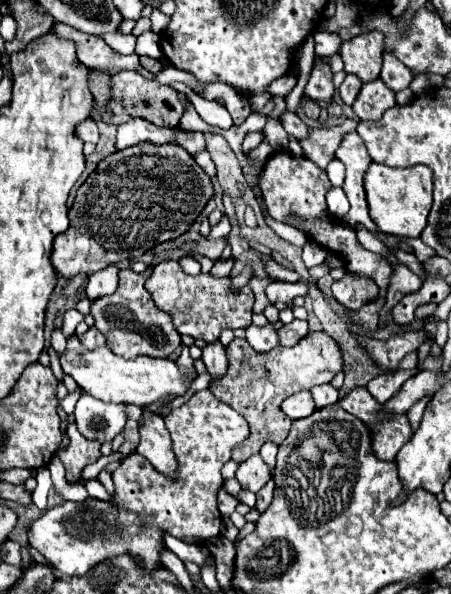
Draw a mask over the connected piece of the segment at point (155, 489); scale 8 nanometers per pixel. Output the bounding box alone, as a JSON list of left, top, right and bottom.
[28,390,250,578]

